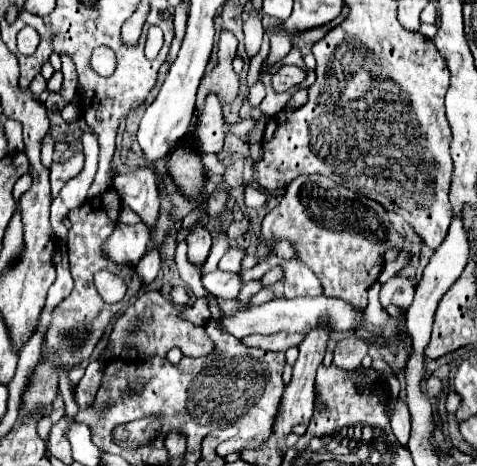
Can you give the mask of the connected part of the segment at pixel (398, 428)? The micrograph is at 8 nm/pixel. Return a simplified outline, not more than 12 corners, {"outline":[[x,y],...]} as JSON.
{"outline":[[395,399],[391,427],[401,445],[409,441],[409,411]]}

